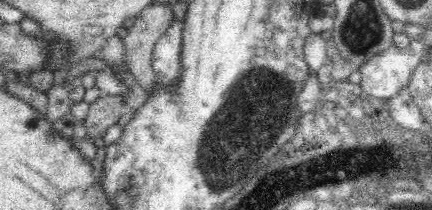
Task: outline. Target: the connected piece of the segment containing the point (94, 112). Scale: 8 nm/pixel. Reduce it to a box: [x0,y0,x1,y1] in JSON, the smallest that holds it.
[84,95,127,137]

